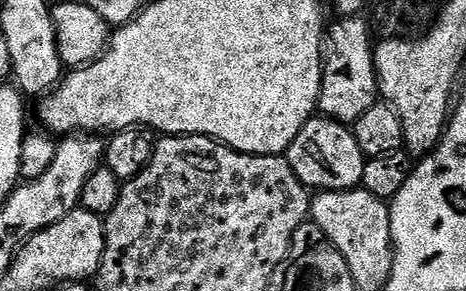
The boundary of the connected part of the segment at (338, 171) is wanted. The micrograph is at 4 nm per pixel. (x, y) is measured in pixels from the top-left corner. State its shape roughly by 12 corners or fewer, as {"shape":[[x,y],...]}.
{"shape":[[316,115],[285,155],[308,190],[360,187],[354,131]]}

